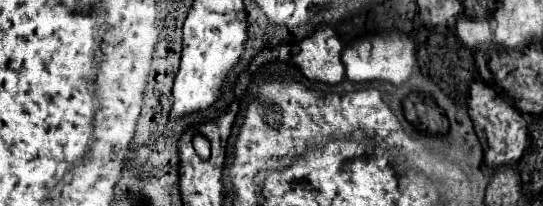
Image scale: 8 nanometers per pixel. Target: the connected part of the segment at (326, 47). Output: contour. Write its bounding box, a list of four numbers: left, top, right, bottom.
[294,28,344,86]

